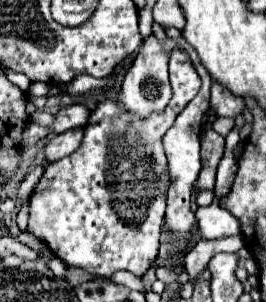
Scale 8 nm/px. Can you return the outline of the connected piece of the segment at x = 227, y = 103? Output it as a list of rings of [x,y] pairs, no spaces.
[[[213,82],[213,86],[211,86],[211,106],[213,106],[213,110],[217,112],[217,116],[235,118],[237,114],[243,112],[241,102],[243,102],[243,98],[233,96],[233,94],[229,92],[229,88],[225,88],[223,84]]]

